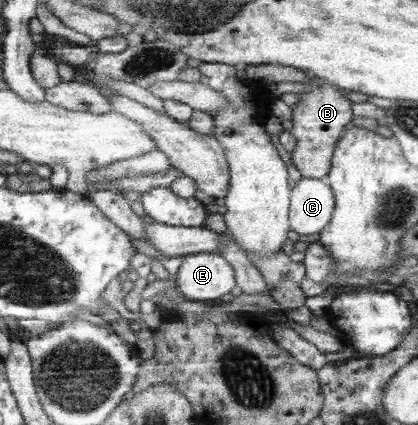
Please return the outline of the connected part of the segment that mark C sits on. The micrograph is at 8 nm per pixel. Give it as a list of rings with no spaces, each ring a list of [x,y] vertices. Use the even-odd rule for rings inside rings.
[[[318,179],[297,182],[291,198],[291,226],[299,235],[320,233],[333,221],[335,194],[332,187]]]

